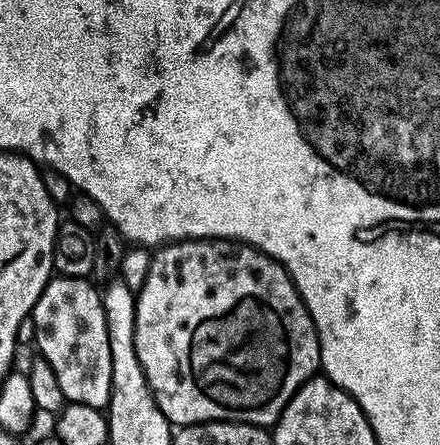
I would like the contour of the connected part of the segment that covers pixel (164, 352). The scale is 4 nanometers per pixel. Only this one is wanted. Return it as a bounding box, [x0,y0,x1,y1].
[135,241,321,427]

